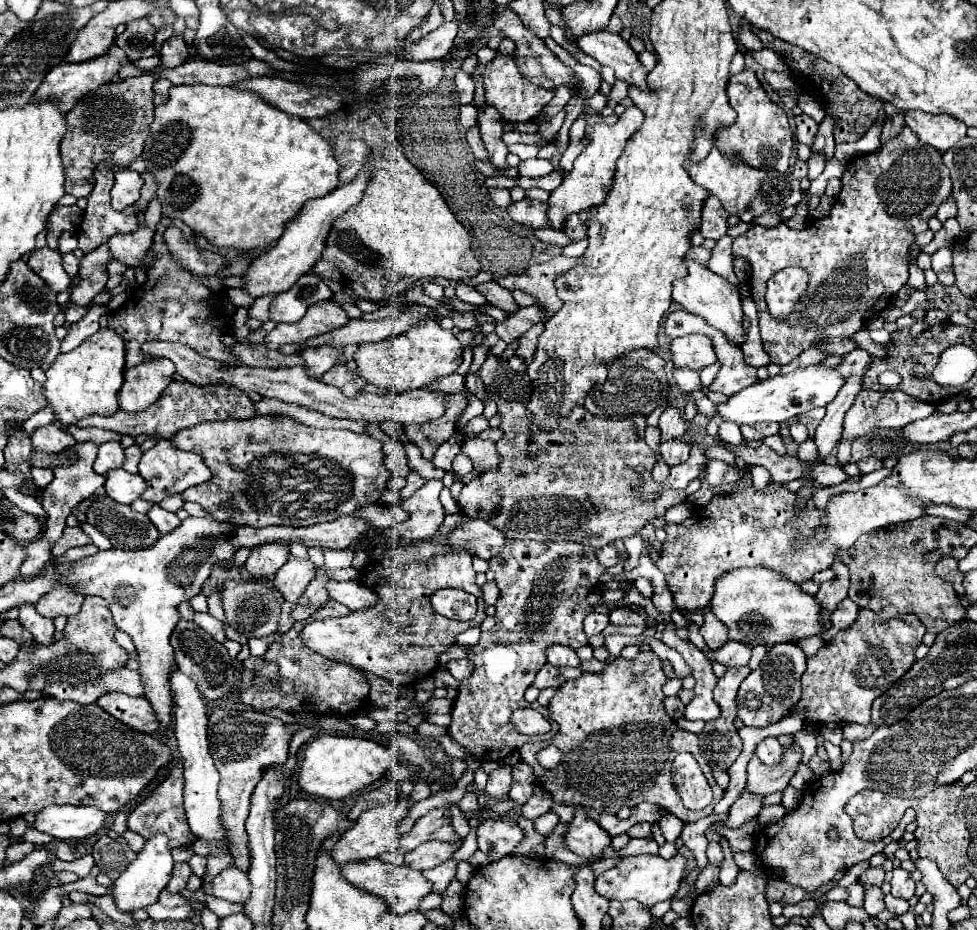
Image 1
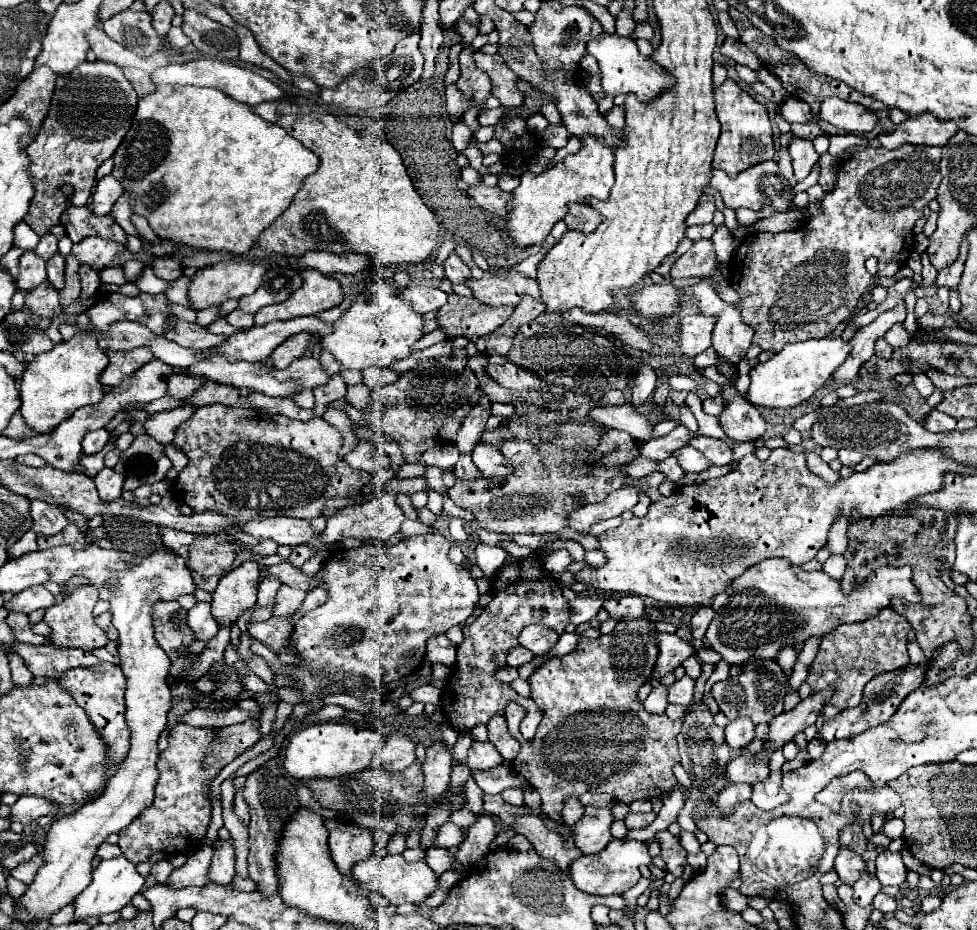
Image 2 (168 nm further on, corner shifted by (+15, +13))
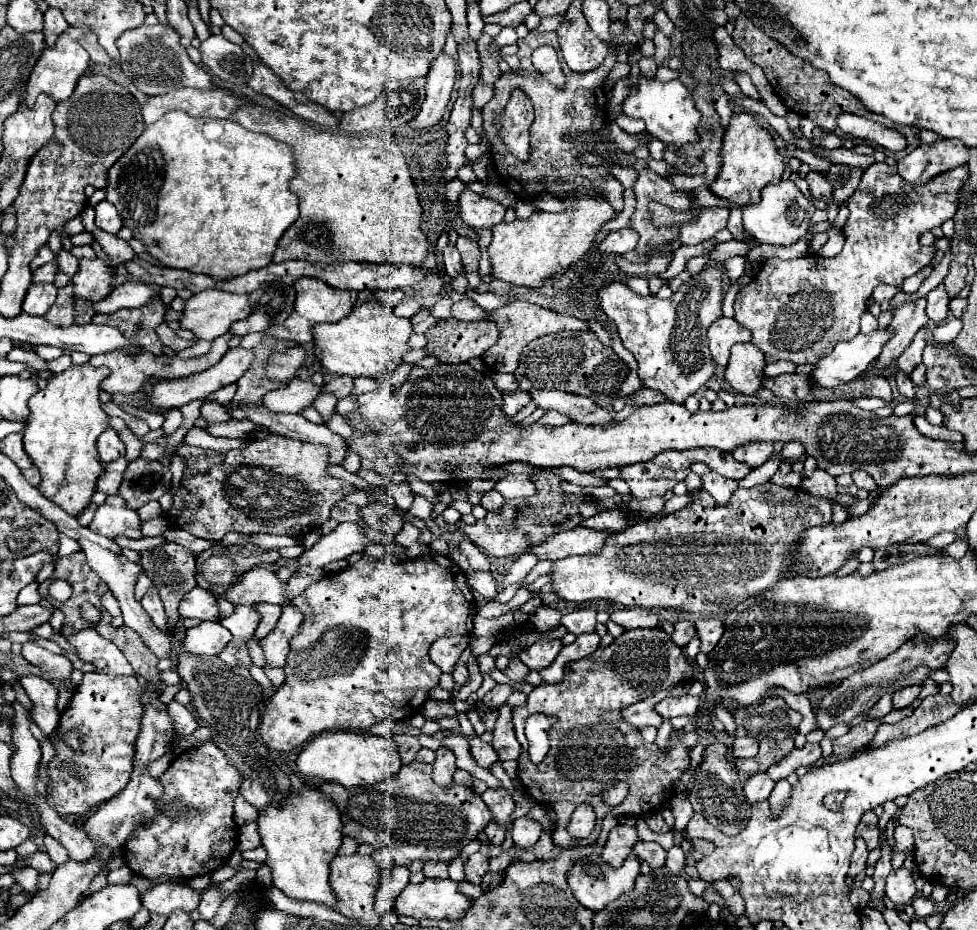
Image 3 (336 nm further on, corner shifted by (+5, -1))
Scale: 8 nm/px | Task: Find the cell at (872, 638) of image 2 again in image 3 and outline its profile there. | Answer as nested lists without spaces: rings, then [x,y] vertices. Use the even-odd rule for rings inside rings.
[[[906,687],[906,689],[896,691],[892,700],[894,709],[904,709],[904,707],[910,707],[910,705],[918,699],[920,689],[922,689],[922,687]]]

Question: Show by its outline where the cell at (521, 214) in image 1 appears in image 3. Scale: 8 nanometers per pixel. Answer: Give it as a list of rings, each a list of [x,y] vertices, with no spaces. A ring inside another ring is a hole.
[[[464,189],[460,193],[458,207],[460,207],[458,217],[470,227],[494,227],[502,223],[504,213],[506,213],[504,205],[484,199],[470,189]]]

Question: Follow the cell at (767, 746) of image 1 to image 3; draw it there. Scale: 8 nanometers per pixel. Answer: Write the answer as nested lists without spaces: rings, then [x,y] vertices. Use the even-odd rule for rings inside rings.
[[[736,737],[734,743],[732,743],[732,753],[736,757],[756,757],[758,753],[758,741],[752,739],[752,737]]]

